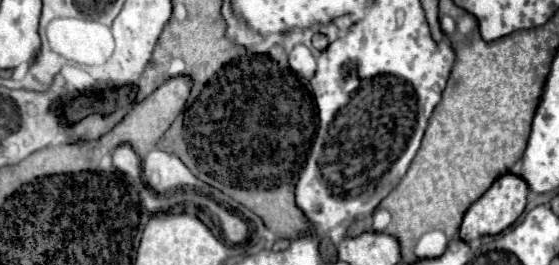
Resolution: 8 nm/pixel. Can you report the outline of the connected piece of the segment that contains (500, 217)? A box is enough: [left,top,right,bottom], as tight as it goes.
[461,173,529,241]

